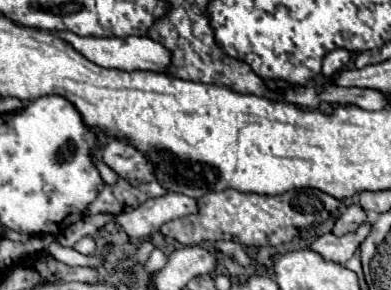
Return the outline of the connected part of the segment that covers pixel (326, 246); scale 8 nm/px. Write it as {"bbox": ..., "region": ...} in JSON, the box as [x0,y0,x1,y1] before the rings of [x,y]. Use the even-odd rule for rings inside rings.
{"bbox":[311,221,371,265],"region":[[[367,221],[367,223],[359,225],[357,231],[347,233],[343,237],[337,237],[333,233],[325,233],[313,241],[311,249],[317,251],[319,255],[323,255],[323,259],[327,259],[327,261],[345,265],[355,255],[359,245],[365,241],[369,231],[371,231],[371,223]]]}

